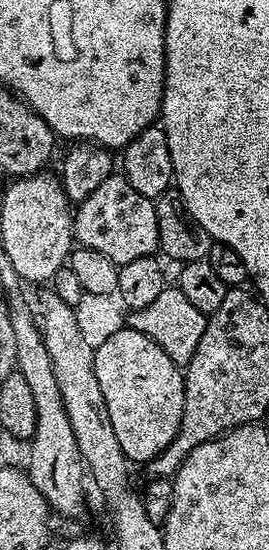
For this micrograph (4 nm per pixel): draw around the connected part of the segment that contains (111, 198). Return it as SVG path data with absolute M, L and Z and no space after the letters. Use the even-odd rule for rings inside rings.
M111 176L88 196L88 200L77 203L76 209L72 214L72 238L78 246L87 246L96 252L108 256L115 266L123 266L132 260L151 257L158 250L158 229L156 228L156 208L154 207L155 199L148 196L140 196L132 184L121 176Z

